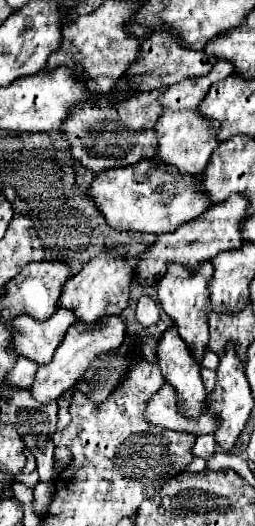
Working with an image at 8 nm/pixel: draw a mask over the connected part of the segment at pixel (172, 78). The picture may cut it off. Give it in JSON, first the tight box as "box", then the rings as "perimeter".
{"box":[123,33,217,93],"perimeter":[[[151,33],[141,49],[137,59],[133,61],[133,65],[127,67],[127,71],[123,73],[123,79],[133,81],[131,83],[131,91],[133,93],[145,93],[145,91],[155,91],[161,87],[169,87],[179,83],[181,79],[195,79],[195,77],[203,77],[211,71],[211,67],[217,61],[209,61],[209,57],[205,57],[203,51],[191,51],[191,49],[183,49],[181,45],[177,45],[177,37],[169,35],[169,33]]]}

